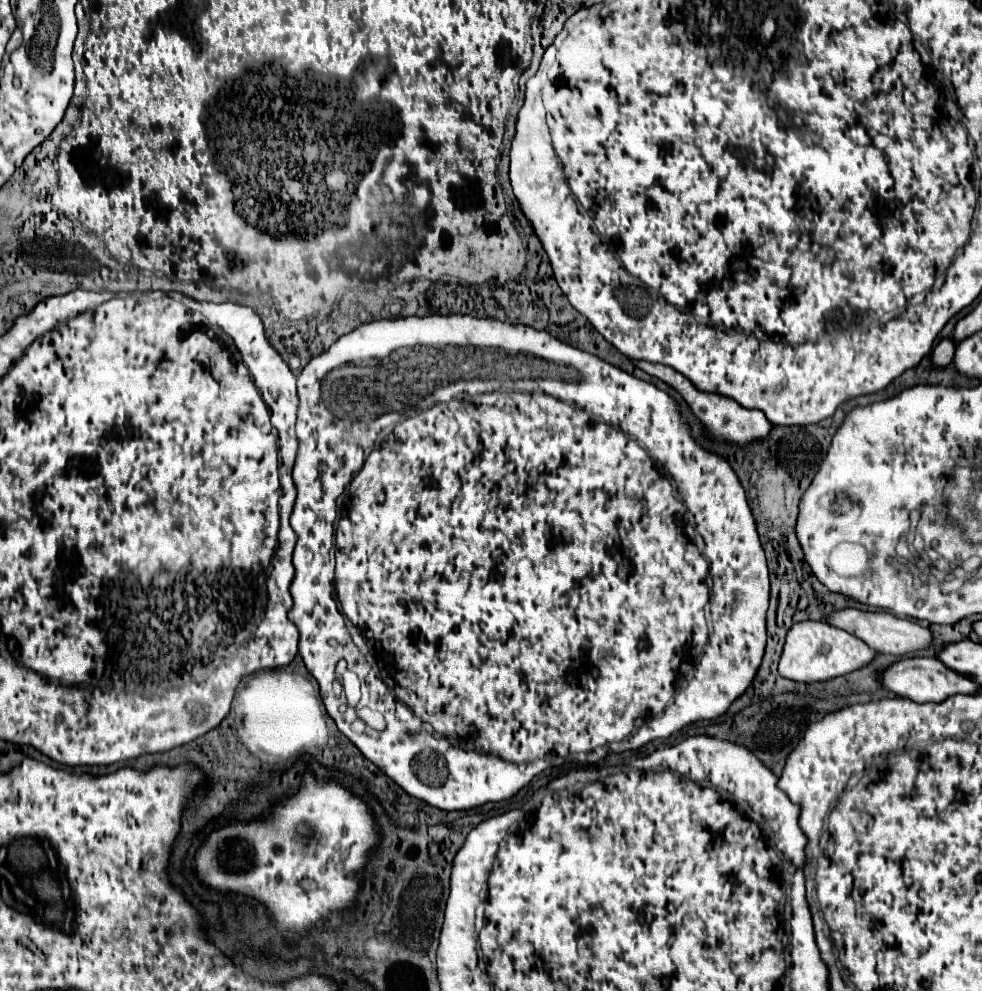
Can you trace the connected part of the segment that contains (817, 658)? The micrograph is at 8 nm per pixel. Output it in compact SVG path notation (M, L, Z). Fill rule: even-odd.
M813 620L797 622L787 632L787 642L783 648L783 656L779 660L779 674L789 680L805 684L821 682L865 666L875 658L875 654L877 652L873 652L867 644L863 644L863 640L851 636L845 630L833 628L827 622L813 622Z

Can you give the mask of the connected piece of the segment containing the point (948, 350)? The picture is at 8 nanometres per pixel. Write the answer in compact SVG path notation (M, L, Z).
M941 340L937 346L935 346L935 350L931 352L931 364L935 366L935 368L945 368L945 366L949 366L951 364L951 360L953 360L953 352L955 352L955 344L951 342L951 340Z

